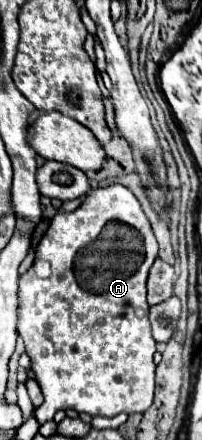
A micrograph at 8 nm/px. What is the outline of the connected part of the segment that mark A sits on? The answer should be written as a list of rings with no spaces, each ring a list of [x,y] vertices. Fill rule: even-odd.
[[[109,185],[109,187],[103,187],[103,189],[97,189],[95,193],[87,193],[87,197],[83,199],[83,203],[75,209],[75,211],[59,211],[47,231],[43,233],[39,245],[37,245],[37,251],[35,251],[35,260],[33,265],[21,279],[19,279],[19,311],[17,311],[17,331],[19,331],[19,337],[25,341],[25,349],[27,349],[27,355],[31,359],[31,371],[35,373],[35,381],[39,383],[41,391],[43,391],[43,397],[45,397],[45,403],[41,407],[35,409],[35,417],[39,423],[45,423],[45,421],[51,421],[53,415],[59,411],[59,409],[75,409],[77,413],[89,413],[91,417],[95,415],[101,415],[101,417],[115,417],[119,413],[145,413],[151,403],[153,403],[153,389],[155,389],[155,363],[153,363],[153,353],[155,353],[155,339],[151,335],[151,323],[149,323],[149,304],[145,299],[145,281],[147,281],[149,267],[153,265],[157,257],[157,241],[155,241],[155,235],[151,231],[151,225],[149,225],[149,219],[145,217],[139,201],[135,199],[135,195],[123,187],[123,185]],[[111,221],[111,237],[103,237],[101,243],[93,243],[103,227]]]

